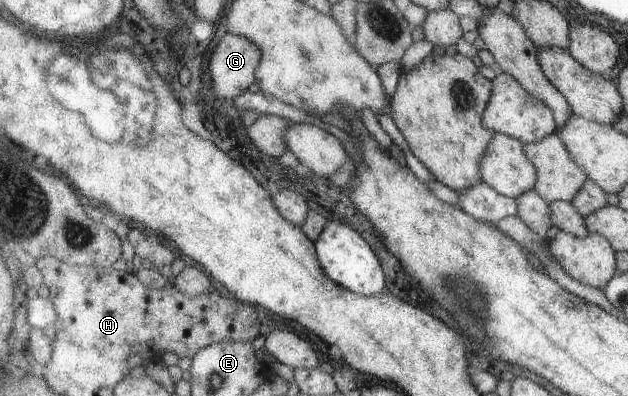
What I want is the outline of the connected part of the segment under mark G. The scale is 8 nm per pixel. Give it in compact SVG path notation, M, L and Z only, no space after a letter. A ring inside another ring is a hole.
M227 32L211 54L209 72L219 98L236 99L256 82L262 50L250 38Z

